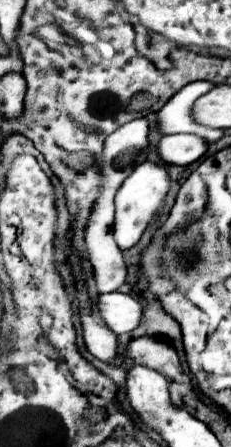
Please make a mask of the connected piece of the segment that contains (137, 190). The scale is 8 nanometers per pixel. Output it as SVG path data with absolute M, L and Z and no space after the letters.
M145 161L125 179L125 183L121 185L121 189L117 191L117 197L115 197L117 213L115 213L115 227L113 227L115 241L121 249L131 249L133 245L139 243L139 239L141 239L143 231L149 227L151 219L163 211L169 189L171 189L171 175L167 173L167 167L163 163Z

